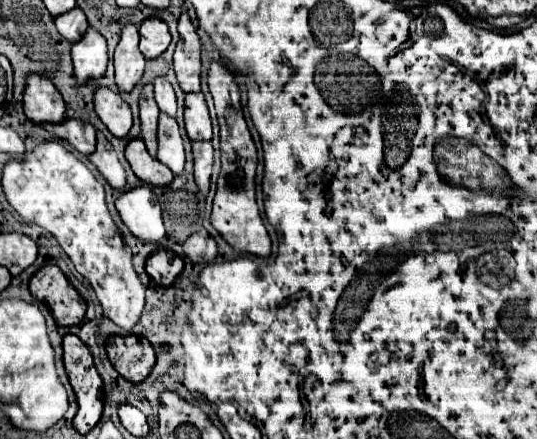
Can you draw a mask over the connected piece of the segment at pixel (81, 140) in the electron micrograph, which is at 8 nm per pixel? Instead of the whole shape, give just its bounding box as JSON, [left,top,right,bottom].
[44,120,96,156]

